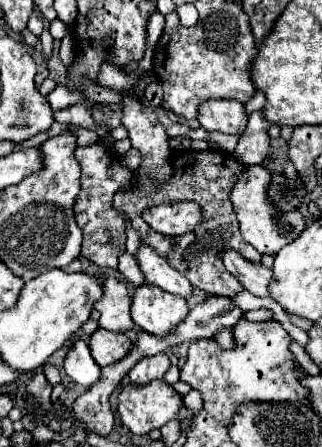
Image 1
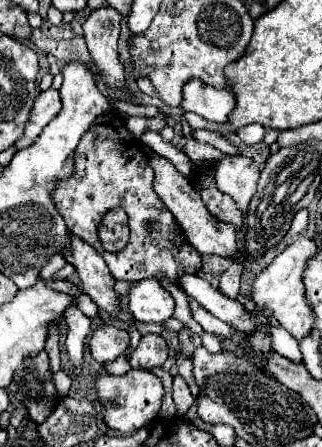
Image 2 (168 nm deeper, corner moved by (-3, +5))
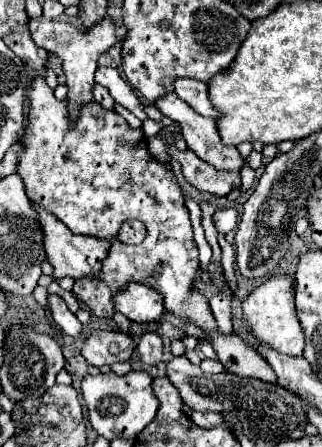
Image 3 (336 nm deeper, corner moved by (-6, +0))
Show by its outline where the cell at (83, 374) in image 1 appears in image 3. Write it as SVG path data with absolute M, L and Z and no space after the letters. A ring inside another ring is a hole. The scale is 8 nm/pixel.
M50 295L48 297L48 303L50 303L50 309L52 309L52 317L54 321L62 327L62 331L70 337L80 337L84 325L78 321L78 317L68 309L68 305L64 303L62 297L58 295Z

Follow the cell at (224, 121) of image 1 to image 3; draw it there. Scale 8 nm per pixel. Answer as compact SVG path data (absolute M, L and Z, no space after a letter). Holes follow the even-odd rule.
M176 79L174 81L174 93L182 101L186 101L202 117L220 119L220 111L210 103L208 85L206 83L200 83L196 79Z

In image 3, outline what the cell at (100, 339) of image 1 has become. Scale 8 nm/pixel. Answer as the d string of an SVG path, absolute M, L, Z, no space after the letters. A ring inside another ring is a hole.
M92 331L82 347L88 365L104 367L118 361L128 361L134 353L134 341L124 331Z

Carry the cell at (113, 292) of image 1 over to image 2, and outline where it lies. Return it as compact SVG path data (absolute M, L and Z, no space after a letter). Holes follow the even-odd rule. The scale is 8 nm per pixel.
M71 234L71 244L69 244L69 248L65 248L65 252L59 252L59 254L63 254L63 258L65 258L69 264L75 266L75 270L77 270L77 274L79 274L79 280L81 280L81 290L83 290L85 294L89 294L91 300L93 300L101 310L105 310L105 312L119 310L119 302L117 302L115 290L113 290L115 280L113 280L113 276L111 276L105 260L97 254L97 250L95 250L91 244L83 242L81 238L77 238L77 236Z

